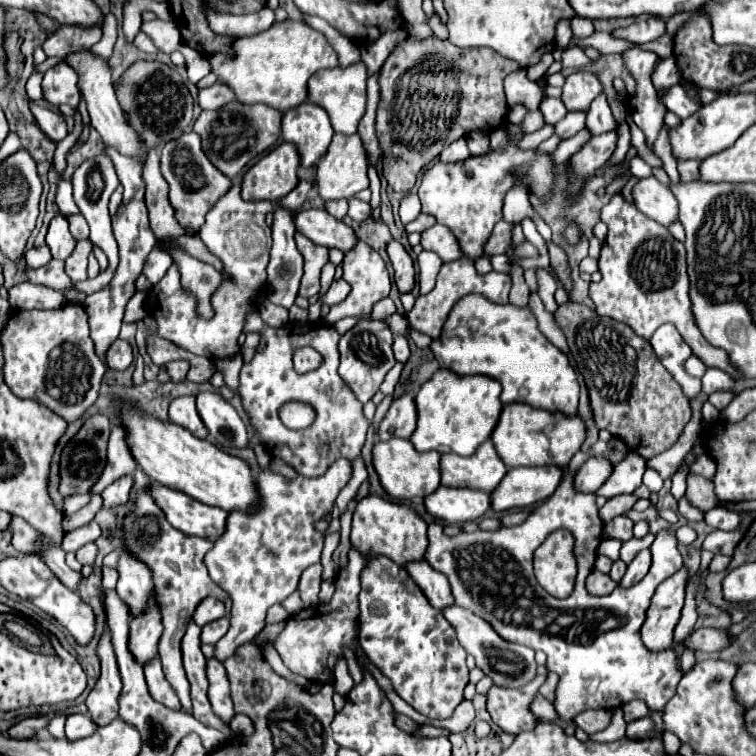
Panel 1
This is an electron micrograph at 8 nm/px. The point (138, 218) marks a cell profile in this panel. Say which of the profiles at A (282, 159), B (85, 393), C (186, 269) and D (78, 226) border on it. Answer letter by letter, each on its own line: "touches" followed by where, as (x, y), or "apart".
A: apart
B: touches (91, 339)
C: apart
D: apart

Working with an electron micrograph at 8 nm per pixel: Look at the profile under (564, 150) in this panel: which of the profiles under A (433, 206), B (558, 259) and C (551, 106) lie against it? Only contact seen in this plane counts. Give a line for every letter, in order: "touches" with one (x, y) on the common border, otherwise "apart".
A: touches (554, 160)
B: apart
C: apart

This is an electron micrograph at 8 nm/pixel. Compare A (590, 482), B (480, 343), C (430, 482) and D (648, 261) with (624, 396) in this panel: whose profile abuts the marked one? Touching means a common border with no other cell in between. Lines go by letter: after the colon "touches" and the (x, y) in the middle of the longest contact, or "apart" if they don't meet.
A: apart
B: touches (572, 364)
C: apart
D: touches (622, 323)

